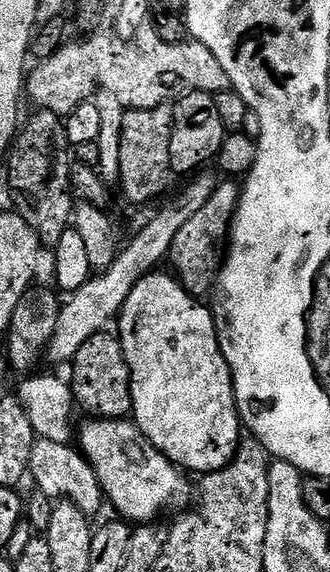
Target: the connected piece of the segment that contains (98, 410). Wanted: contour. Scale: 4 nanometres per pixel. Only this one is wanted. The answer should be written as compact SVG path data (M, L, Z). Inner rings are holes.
M113 331L97 332L80 350L76 350L72 361L74 380L72 391L79 409L82 408L91 417L99 420L121 420L132 412L132 390L130 389L130 371L122 353L122 342Z

